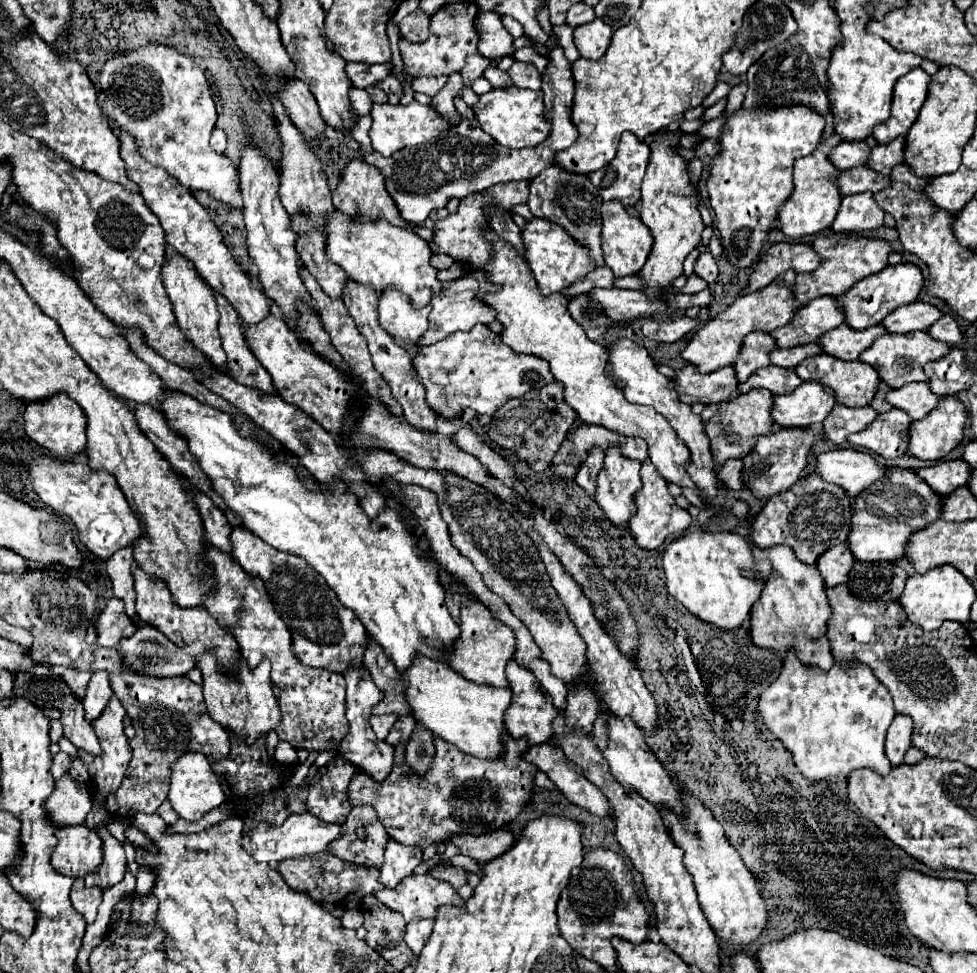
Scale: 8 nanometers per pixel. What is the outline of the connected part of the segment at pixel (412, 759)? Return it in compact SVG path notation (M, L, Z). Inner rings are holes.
M417 720L417 726L411 734L411 740L407 742L407 748L405 748L407 766L417 776L425 776L425 772L431 768L431 760L435 758L433 740L435 740L435 734Z

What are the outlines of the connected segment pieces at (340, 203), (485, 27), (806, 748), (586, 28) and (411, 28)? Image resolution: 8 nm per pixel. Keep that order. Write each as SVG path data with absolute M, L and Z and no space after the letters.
M359 158L349 160L349 164L343 168L341 182L335 188L335 192L333 192L333 206L337 210L341 210L341 212L357 214L363 220L371 220L371 218L383 216L385 220L389 220L395 226L403 226L407 230L413 230L413 226L407 226L407 224L403 224L403 220L399 220L399 212L395 212L395 202L391 200L389 192L385 190L383 174L375 166L369 166L363 160L359 160Z
M479 12L475 20L479 32L479 52L493 60L501 56L513 56L513 36L505 30L501 16L493 12Z
M787 656L777 680L761 694L759 712L809 780L849 776L857 768L869 768L879 776L891 772L883 742L895 708L887 688L863 664L851 664L851 668L835 664L831 672L811 672L795 656Z
M595 18L593 22L573 30L573 44L583 58L597 60L605 54L611 42L611 36L613 36L613 30L607 28L607 24L603 24L599 18Z
M415 10L399 22L399 32L409 42L425 42L429 36L429 14Z

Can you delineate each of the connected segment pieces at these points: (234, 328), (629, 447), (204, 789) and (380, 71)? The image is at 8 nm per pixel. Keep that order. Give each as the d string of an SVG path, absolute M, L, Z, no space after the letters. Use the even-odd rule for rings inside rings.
M217 296L217 308L219 308L219 334L223 340L223 350L227 354L227 362L219 368L219 372L231 376L235 382L255 388L263 394L275 394L275 388L271 384L269 372L257 362L253 352L247 348L243 330L241 330L241 320L233 306L221 296Z
M615 436L615 444L619 444L621 454L629 460L645 462L647 460L647 442L643 438L625 438L625 436Z
M185 754L181 756L173 768L171 768L171 790L169 790L169 802L173 806L173 810L187 822L195 822L199 820L203 814L207 814L209 810L221 806L225 800L223 790L221 790L221 782L215 776L215 772L211 770L211 764L207 762L207 758L203 754Z
M349 62L345 66L345 72L347 72L347 78L349 78L351 86L355 86L355 88L367 88L367 86L373 86L379 80L387 78L391 74L391 64L367 66L367 64Z

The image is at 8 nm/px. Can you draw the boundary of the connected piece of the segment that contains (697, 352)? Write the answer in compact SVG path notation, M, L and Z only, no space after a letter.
M785 272L783 276L777 276L777 280L773 280L769 286L765 286L753 294L737 298L725 312L717 314L705 326L701 326L693 334L689 344L679 352L679 356L687 364L693 364L697 368L697 372L703 372L703 374L729 366L731 360L735 360L735 356L739 356L743 336L747 336L749 332L755 332L755 330L771 332L775 328L785 326L791 320L795 310L801 306L795 298L791 298L791 288L793 288L795 276L797 276L795 272Z

